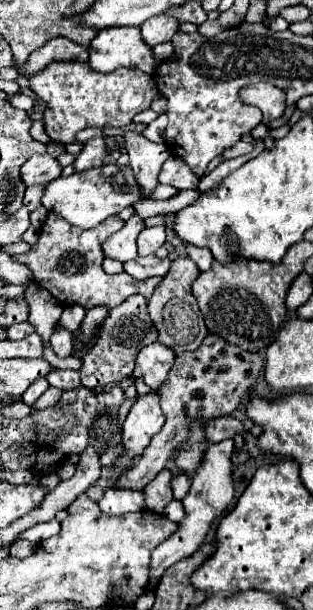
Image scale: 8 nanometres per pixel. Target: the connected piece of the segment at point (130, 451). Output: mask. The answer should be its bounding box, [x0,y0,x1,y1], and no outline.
[112,391,164,475]

